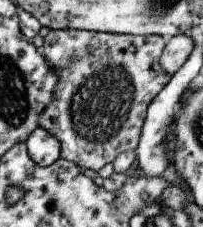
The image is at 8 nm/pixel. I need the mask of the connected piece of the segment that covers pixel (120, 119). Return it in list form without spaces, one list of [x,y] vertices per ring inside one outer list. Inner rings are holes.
[[[50,30],[37,49],[58,81],[52,89],[48,107],[40,113],[38,126],[58,140],[60,158],[75,163],[79,169],[98,171],[125,151],[135,151],[148,103],[156,97],[170,79],[160,67],[160,54],[166,38],[159,35],[144,37],[88,30]]]

